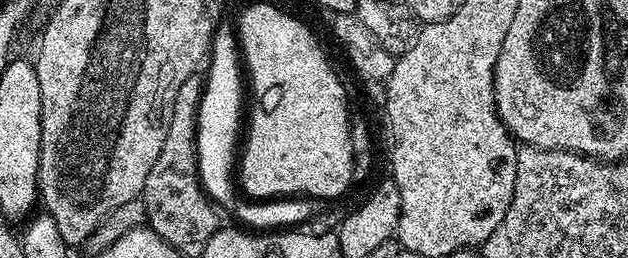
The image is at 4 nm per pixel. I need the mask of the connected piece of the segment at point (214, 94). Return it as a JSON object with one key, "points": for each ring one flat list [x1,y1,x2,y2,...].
{"points":[[227,25,221,26,220,29,218,26,218,28,214,30,213,44,209,49,209,63,210,61,211,61,211,70,209,70,208,73,205,73,205,88,203,91,203,102,199,104,199,180,203,182,204,189,207,190,207,193,211,196,212,201,214,201,216,205,222,207,224,210,235,209,235,217,237,220,239,220,236,222,242,223,244,226,247,226,247,227,258,227,260,230,267,231,267,230,270,230,272,227,295,227,295,226,298,226,298,225,295,225,298,223,298,221,309,220,310,217,313,216,315,213,315,205,316,205,316,202,311,199,267,199,267,200,264,200,262,203,247,203,251,205,243,205,244,198,240,196,240,194,237,192,236,182,235,182,235,185,233,182,231,182,231,173,233,177,233,166,236,164,236,161,237,161,237,141,235,145,235,136,237,136,238,133,240,136,240,133,241,133,241,125,239,129,239,100,242,99,243,93,245,97,244,82,243,82,243,85,241,82,239,82,239,69,241,73,241,53,240,53,240,50,237,48,237,33,236,33,236,30,232,28,232,26,231,26,231,29]]}

